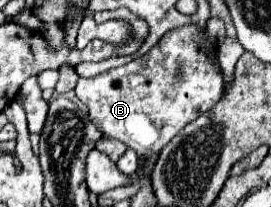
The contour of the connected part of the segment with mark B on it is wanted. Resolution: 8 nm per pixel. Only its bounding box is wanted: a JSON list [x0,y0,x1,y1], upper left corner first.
[75,26,223,162]

